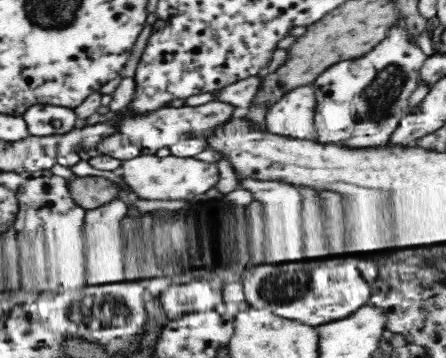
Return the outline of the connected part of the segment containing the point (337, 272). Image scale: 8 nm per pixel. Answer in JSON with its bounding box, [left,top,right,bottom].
[234,258,372,326]

